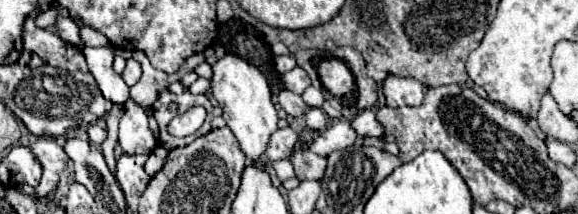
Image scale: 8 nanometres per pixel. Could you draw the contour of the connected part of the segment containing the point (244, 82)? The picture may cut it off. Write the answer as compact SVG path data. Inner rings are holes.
M233 53L223 55L211 67L213 67L211 95L221 105L227 127L239 139L241 149L249 159L263 157L271 133L277 131L277 111L271 103L271 89L269 89L267 79L255 65L247 63L245 59L237 57Z

